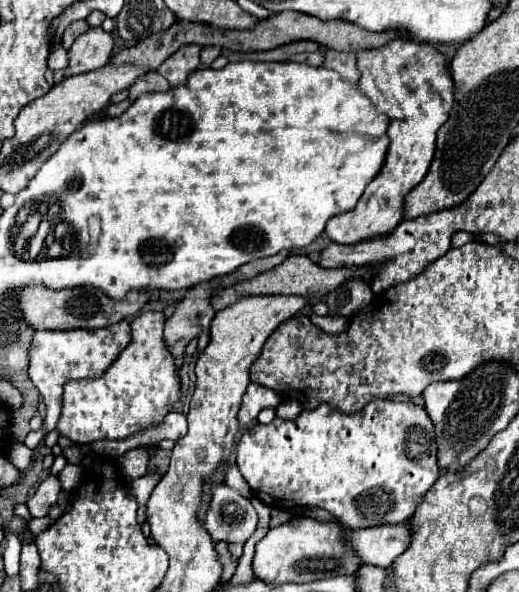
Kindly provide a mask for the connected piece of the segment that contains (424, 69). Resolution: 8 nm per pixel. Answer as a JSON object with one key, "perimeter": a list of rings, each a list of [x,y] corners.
{"perimeter":[[[393,40],[379,50],[359,52],[359,90],[371,98],[379,112],[391,118],[389,152],[381,172],[365,188],[359,204],[351,212],[337,214],[325,226],[325,234],[337,244],[355,244],[371,234],[387,234],[403,220],[405,194],[427,174],[435,150],[435,134],[447,122],[453,106],[453,80],[445,66],[445,56],[429,44],[413,40]]]}

